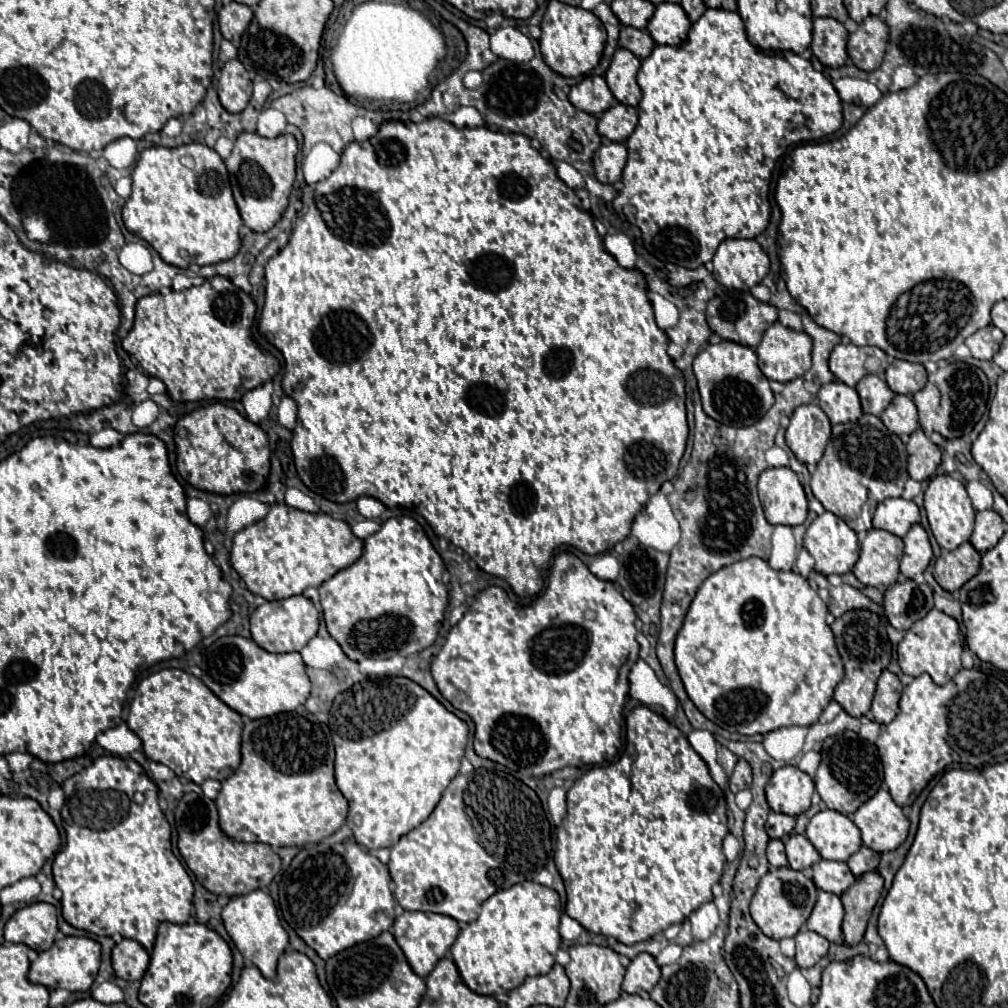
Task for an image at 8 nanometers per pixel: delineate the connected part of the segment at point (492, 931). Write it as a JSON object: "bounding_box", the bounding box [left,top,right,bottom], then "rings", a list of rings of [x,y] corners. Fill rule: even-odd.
{"bounding_box":[452,880,560,994],"rings":[[[524,880],[492,894],[474,922],[466,924],[452,944],[452,960],[462,980],[476,994],[506,994],[526,976],[550,972],[560,948],[560,898],[556,890]]]}

